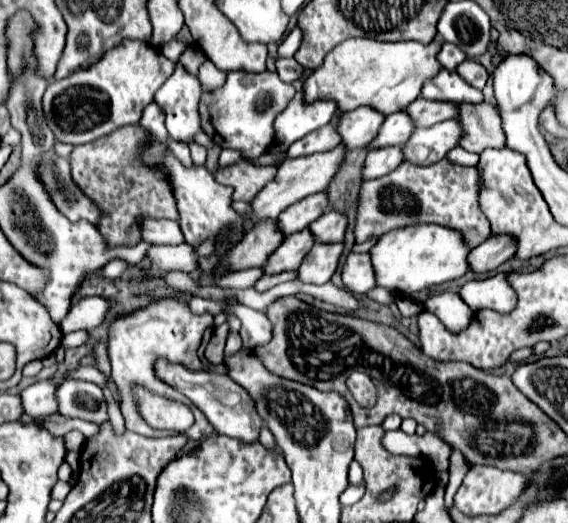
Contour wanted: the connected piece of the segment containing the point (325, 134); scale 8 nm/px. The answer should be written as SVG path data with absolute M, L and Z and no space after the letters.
M340 111L334 115L334 119L328 125L324 125L318 131L312 131L304 139L292 143L292 147L288 147L288 157L300 157L300 155L312 155L318 151L330 151L332 147L340 145L340 133L336 129L338 117L340 117Z

